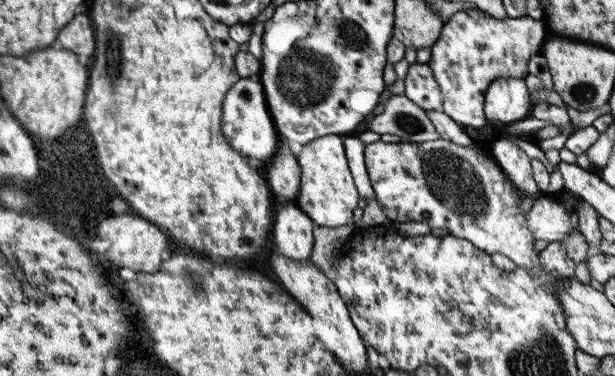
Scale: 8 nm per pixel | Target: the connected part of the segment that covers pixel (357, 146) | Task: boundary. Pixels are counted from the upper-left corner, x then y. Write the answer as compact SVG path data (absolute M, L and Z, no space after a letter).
M352 134L342 136L342 140L344 141L348 166L359 195L362 198L376 199L364 160L364 147L366 144L358 136Z

